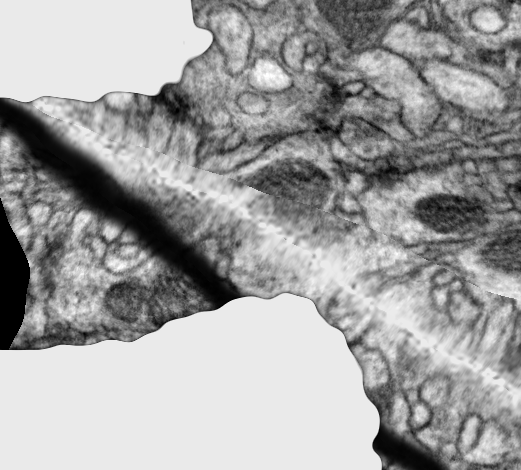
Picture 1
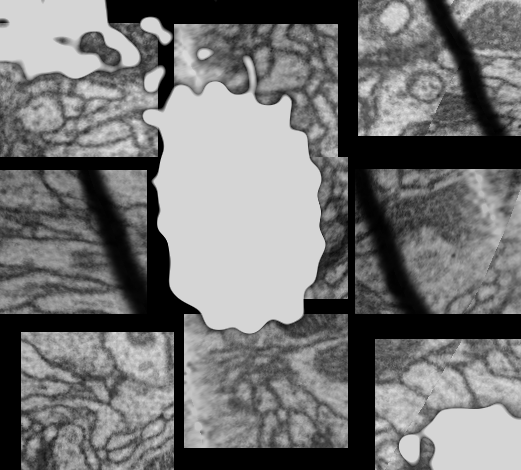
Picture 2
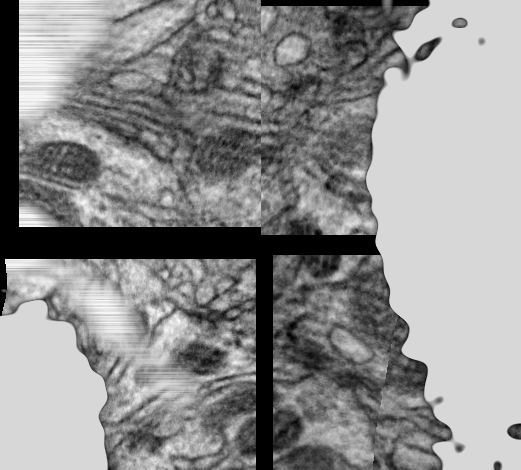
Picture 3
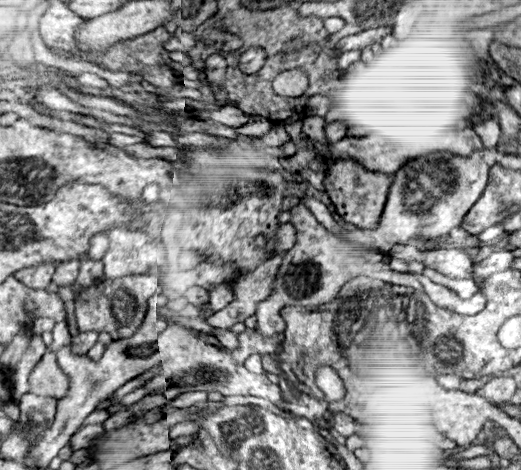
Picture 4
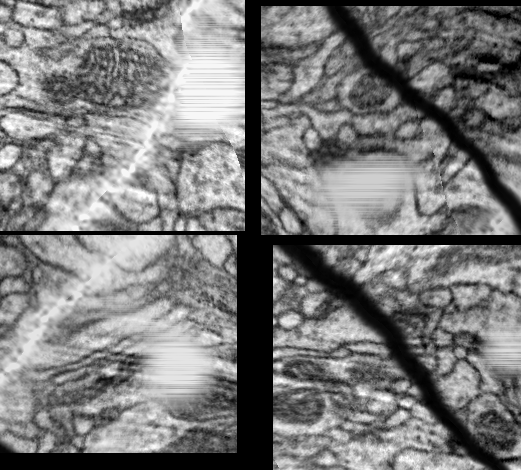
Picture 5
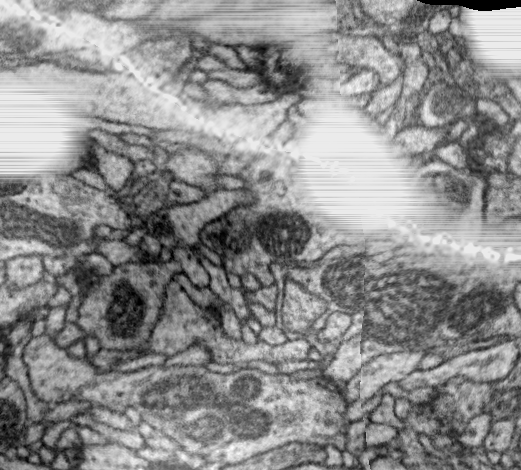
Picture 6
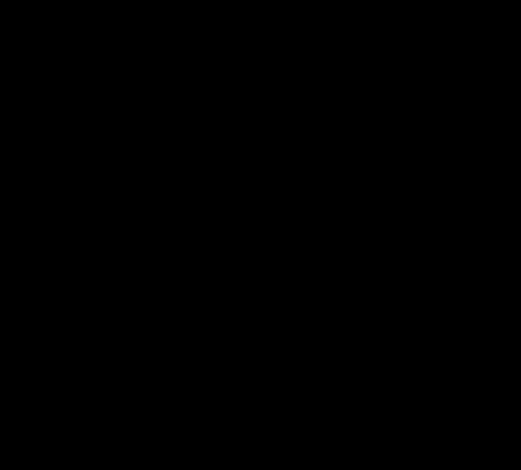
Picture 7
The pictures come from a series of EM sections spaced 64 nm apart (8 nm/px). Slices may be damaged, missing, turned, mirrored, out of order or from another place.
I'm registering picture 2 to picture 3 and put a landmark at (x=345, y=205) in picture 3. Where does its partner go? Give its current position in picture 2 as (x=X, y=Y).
(x=365, y=256)

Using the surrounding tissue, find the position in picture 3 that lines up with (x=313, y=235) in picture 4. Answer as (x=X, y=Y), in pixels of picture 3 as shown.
(x=307, y=190)

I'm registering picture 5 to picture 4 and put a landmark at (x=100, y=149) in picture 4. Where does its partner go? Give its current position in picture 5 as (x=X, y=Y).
(x=126, y=376)

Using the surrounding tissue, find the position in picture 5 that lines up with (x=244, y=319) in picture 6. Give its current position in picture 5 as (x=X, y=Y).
(x=288, y=310)

